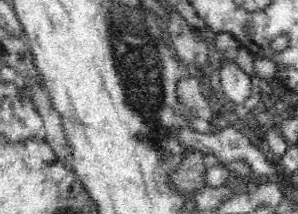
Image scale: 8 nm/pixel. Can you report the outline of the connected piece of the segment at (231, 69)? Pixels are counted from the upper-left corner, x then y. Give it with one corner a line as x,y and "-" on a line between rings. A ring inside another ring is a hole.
222,61
219,71
222,88
230,99
230,105
239,109
252,95
251,77
232,61

